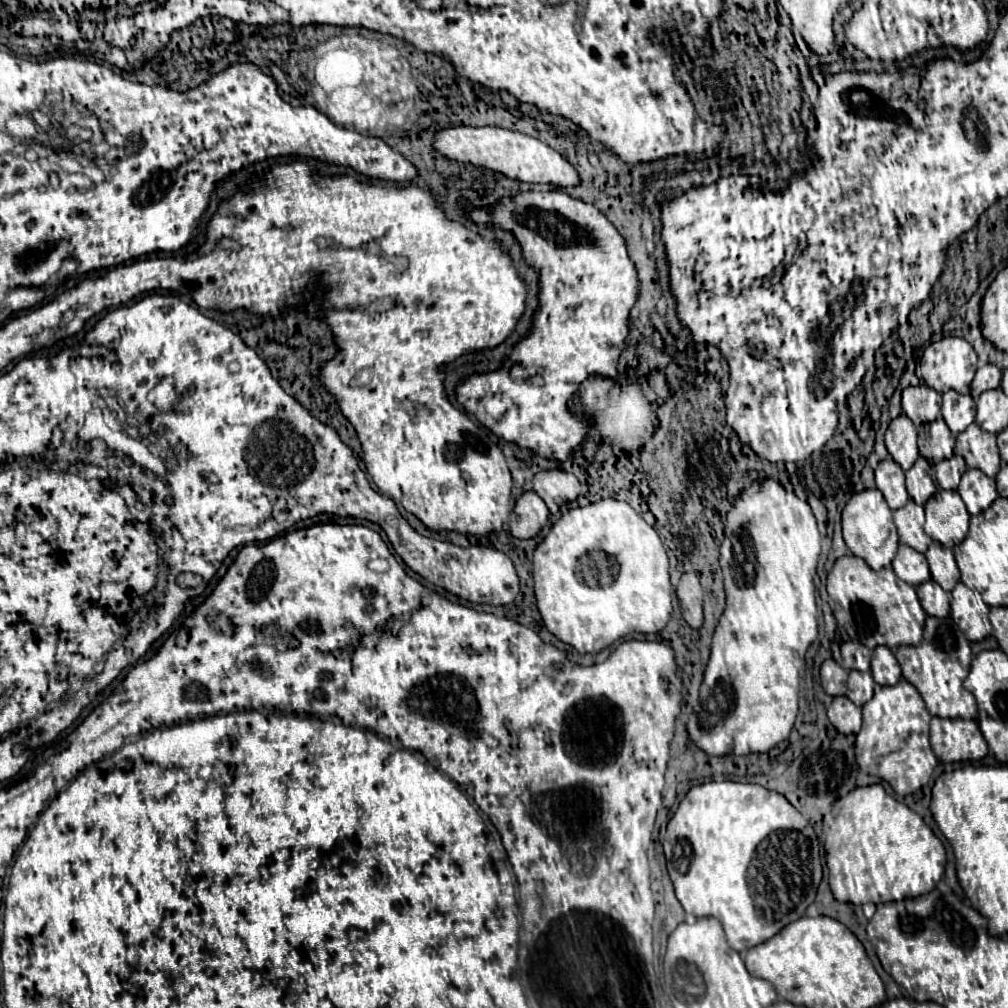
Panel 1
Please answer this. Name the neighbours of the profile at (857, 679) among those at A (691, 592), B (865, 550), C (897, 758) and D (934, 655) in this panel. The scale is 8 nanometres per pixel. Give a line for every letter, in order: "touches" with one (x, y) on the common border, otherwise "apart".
A: apart
B: apart
C: touches (871, 698)
D: apart

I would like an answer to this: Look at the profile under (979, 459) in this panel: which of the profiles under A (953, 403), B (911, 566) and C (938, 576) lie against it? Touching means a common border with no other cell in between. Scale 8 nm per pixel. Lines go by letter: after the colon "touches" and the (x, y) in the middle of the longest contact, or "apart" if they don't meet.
A: touches (965, 428)
B: apart
C: apart

